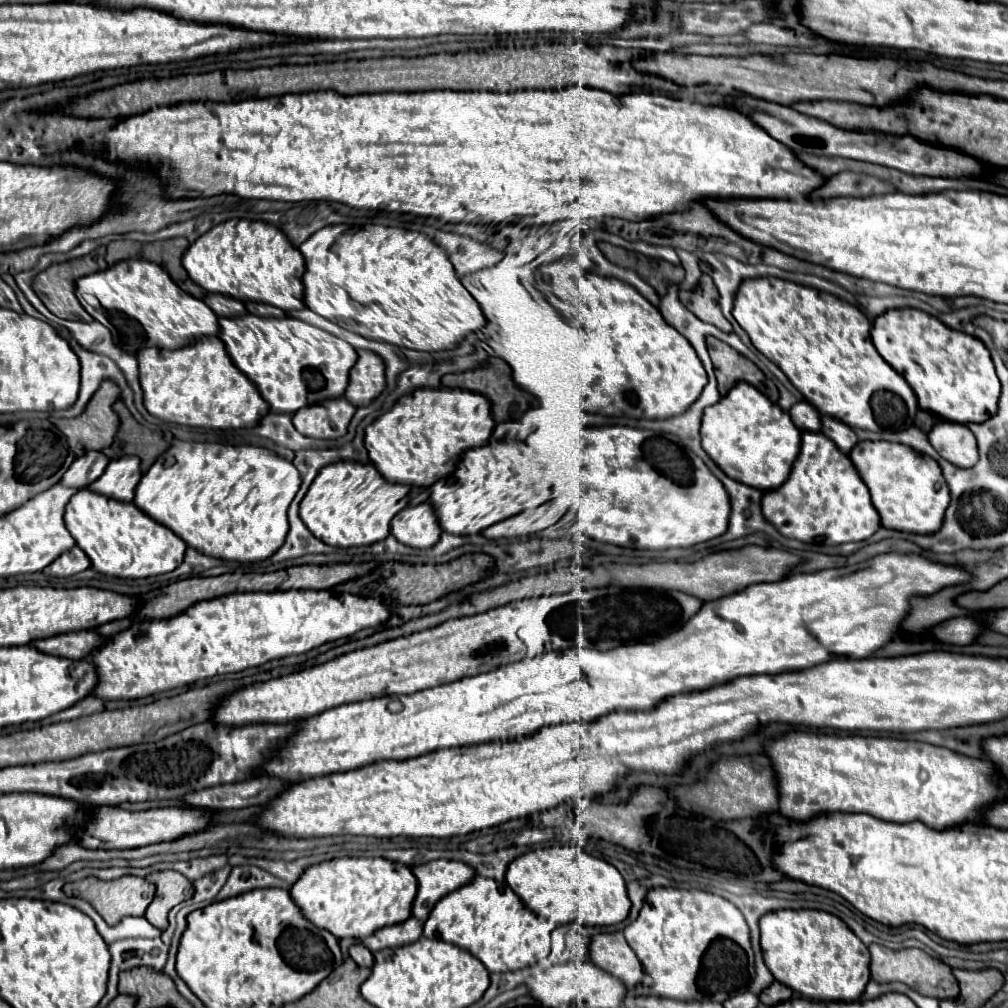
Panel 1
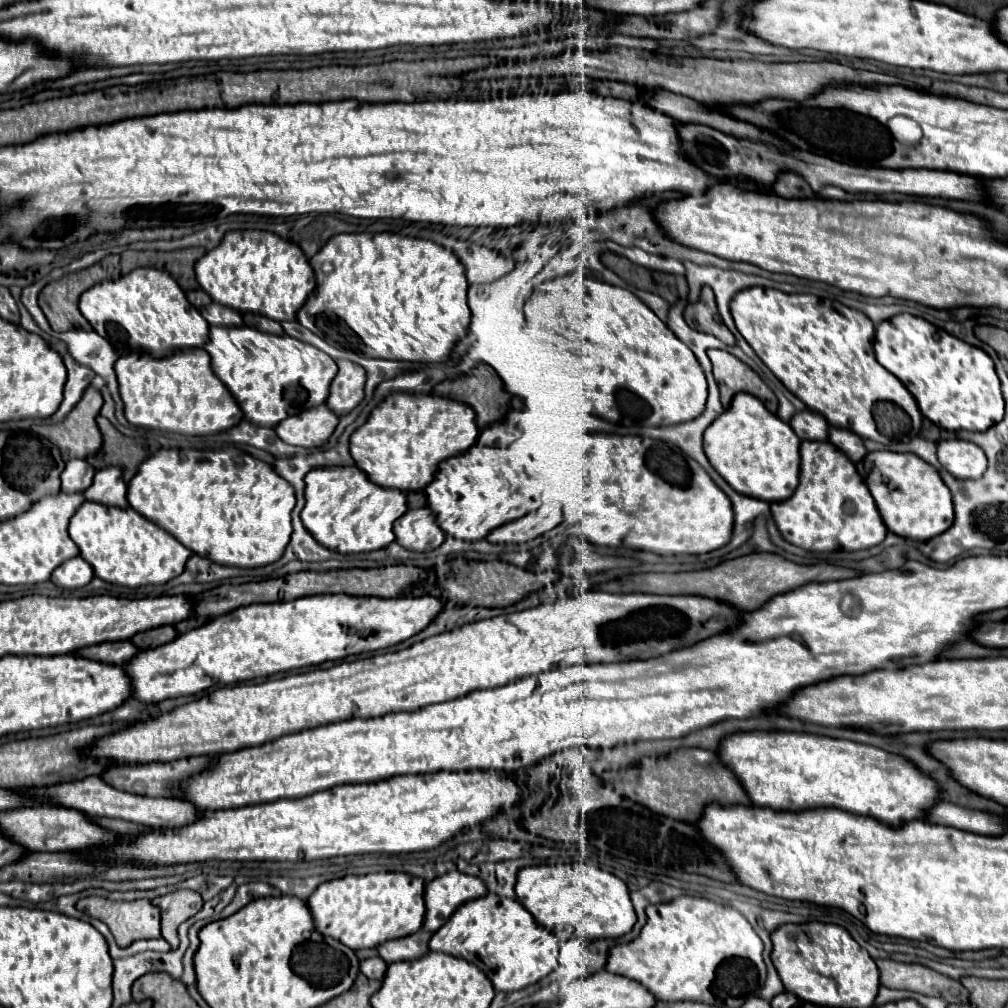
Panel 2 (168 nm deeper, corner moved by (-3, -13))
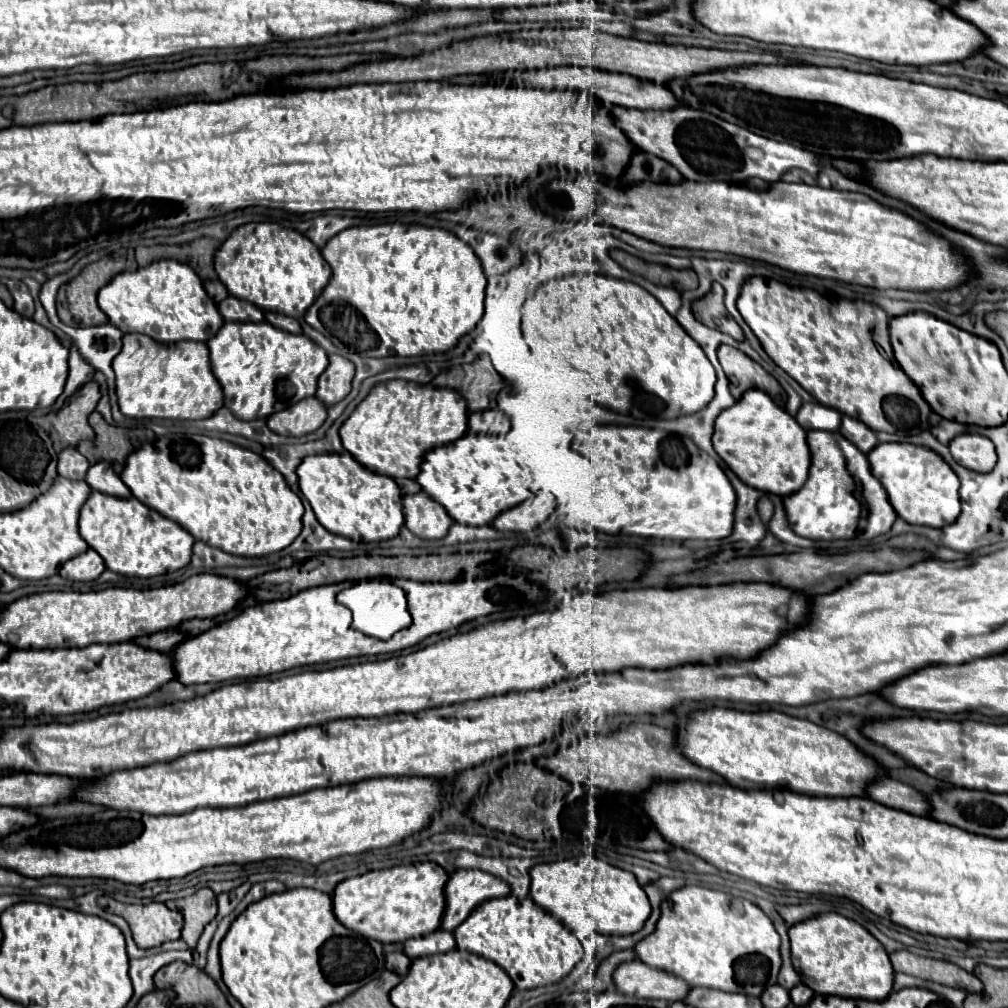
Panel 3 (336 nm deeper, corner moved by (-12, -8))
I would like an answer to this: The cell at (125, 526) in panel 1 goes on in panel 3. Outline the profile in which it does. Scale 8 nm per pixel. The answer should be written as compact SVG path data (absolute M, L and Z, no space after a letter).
M92 491L80 511L80 535L104 559L106 567L120 575L154 577L178 571L190 563L194 537L178 523L142 505L136 497L118 499Z

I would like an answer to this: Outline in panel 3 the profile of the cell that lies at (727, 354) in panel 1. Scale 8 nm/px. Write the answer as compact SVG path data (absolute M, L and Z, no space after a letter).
M720 345L718 361L720 361L726 377L734 385L734 387L730 387L730 393L734 399L740 399L742 391L756 387L756 389L764 389L772 397L774 403L784 407L786 393L780 387L780 383L772 375L768 375L756 361L752 361L746 353L742 353L730 345Z

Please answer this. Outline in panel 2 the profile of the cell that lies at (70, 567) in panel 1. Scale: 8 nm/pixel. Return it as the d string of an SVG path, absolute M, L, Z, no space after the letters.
M81 556L67 560L51 574L51 582L61 588L81 588L91 580L93 580L93 568Z

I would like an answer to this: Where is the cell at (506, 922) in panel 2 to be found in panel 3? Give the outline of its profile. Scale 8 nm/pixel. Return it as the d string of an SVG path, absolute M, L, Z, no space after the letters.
M514 895L490 899L478 905L466 921L454 929L454 939L458 949L476 953L500 965L518 989L558 983L584 955L580 941L568 927L538 907L530 897L514 899Z

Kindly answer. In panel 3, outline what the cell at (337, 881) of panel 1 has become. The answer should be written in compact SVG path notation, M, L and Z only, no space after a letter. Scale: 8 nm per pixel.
M436 863L400 865L344 879L332 891L334 917L348 929L380 943L402 943L440 927L444 913L444 883L448 873Z

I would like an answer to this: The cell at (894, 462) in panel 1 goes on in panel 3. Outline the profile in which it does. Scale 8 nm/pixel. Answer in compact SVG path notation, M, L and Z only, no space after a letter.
M880 443L868 453L872 475L882 483L898 517L912 525L944 527L960 515L958 477L934 451L912 443Z

